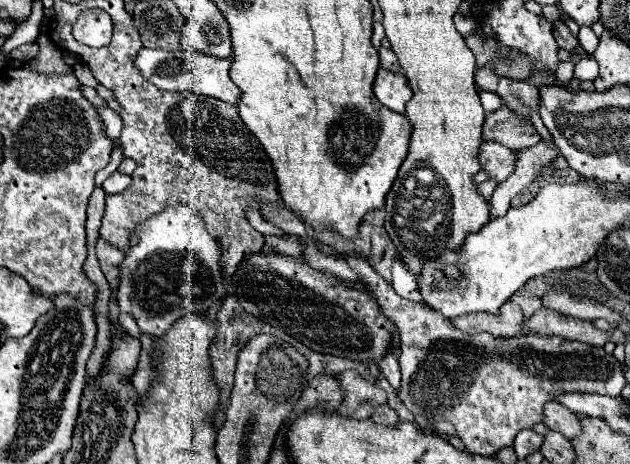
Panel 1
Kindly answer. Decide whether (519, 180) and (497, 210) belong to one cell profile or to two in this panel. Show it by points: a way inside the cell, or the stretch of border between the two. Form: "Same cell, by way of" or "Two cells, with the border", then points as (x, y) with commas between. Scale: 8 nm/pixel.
Same cell, by way of (505, 194)

